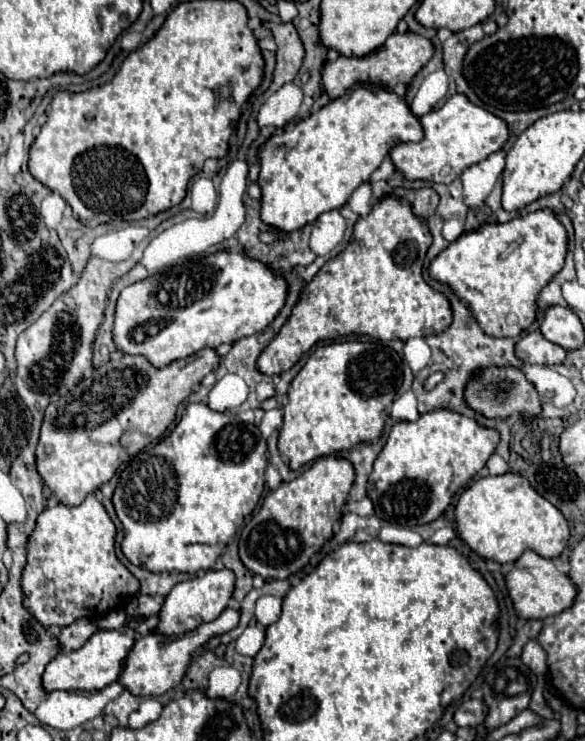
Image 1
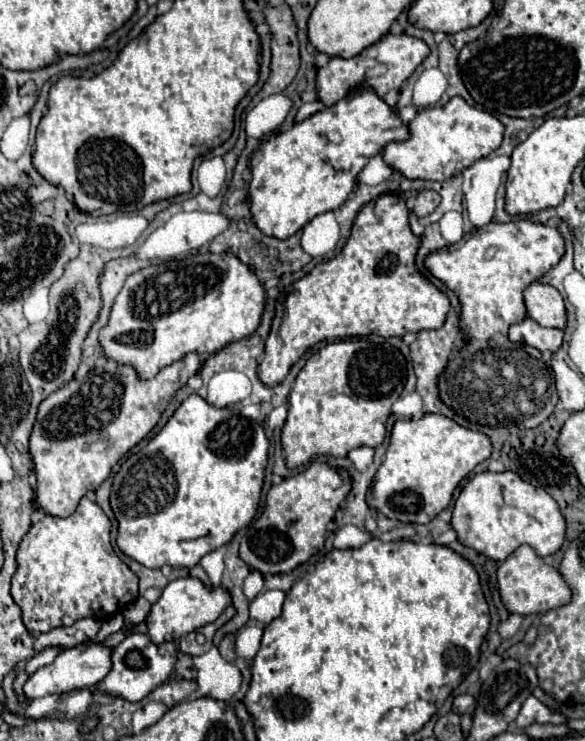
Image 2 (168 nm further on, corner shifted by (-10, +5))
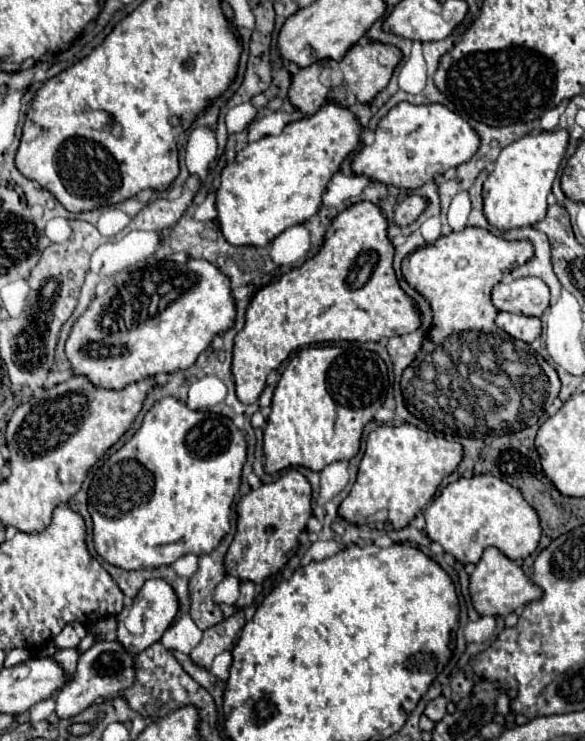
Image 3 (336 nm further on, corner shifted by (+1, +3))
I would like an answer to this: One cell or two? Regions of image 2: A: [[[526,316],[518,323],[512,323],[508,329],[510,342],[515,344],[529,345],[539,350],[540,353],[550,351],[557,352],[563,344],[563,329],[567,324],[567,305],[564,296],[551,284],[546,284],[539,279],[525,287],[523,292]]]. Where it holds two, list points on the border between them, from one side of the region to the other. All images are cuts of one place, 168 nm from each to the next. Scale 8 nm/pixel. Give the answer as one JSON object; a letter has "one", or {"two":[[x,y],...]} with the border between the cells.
{"A":{"two":[[526,315],[529,315],[541,325],[557,327],[562,330]]}}

